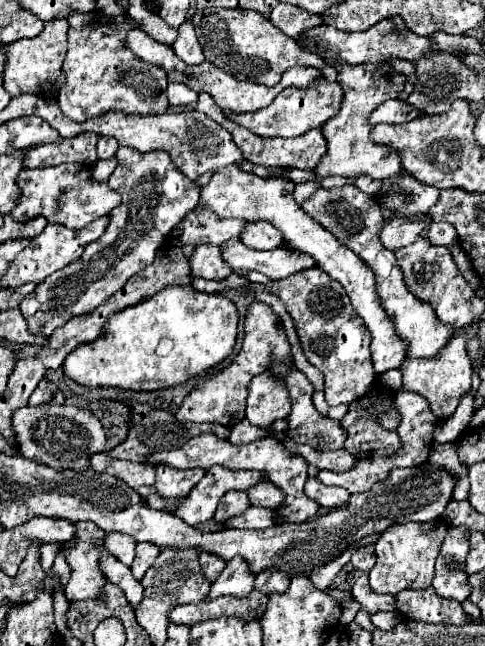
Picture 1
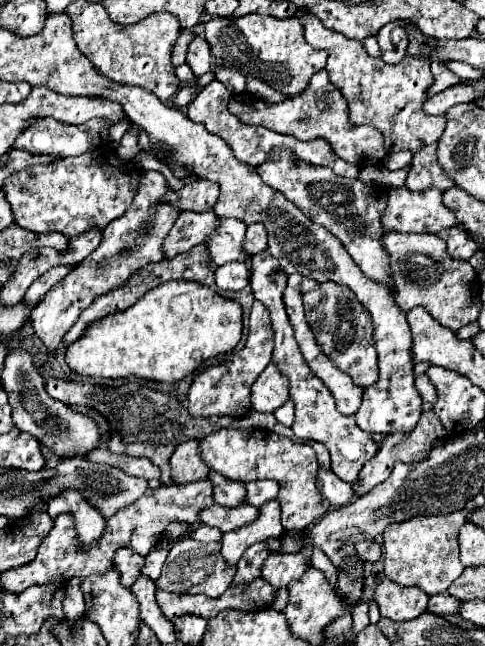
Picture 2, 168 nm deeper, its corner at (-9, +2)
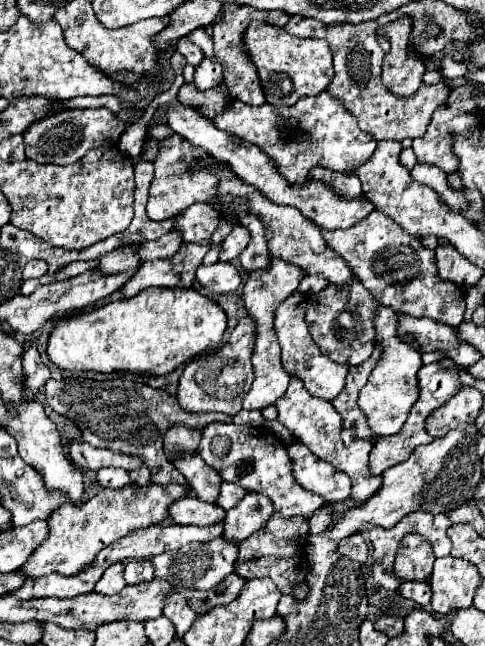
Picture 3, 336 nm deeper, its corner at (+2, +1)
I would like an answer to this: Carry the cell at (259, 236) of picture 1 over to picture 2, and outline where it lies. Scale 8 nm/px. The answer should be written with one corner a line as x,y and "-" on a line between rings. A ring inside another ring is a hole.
252,223
248,225
246,231
246,239
244,239
244,249
248,253
262,253
268,249
268,239
266,239
266,229
260,223

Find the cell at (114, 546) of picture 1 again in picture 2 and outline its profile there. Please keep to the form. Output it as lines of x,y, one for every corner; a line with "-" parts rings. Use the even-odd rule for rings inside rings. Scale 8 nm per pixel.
116,549
116,557
114,557
114,563
120,571
120,581
124,587
130,587
132,581
136,581
136,577
140,575
142,571
142,565
144,565
144,557
138,555
134,549

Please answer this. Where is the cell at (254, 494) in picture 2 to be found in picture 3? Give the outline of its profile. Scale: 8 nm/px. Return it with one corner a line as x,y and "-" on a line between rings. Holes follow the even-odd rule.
223,482
221,486
221,492
219,492
219,498
217,498
217,506
221,506
223,510
231,510
237,506
237,502
245,496
245,490
241,486
233,486
229,482

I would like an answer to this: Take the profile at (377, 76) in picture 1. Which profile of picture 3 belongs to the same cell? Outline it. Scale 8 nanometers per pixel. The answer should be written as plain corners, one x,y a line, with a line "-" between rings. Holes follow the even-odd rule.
291,18
285,30
297,38
319,38
327,40
333,52
335,78
329,84
327,92
339,98
347,110
359,120
359,128
365,128
375,140
403,140
403,138
421,138
429,126
433,112
447,100
449,88
445,82
435,86
423,84
419,92
411,98
399,98
393,92
385,90
381,84
381,62
383,50
377,42
377,22
359,22
357,26
325,26
313,18

